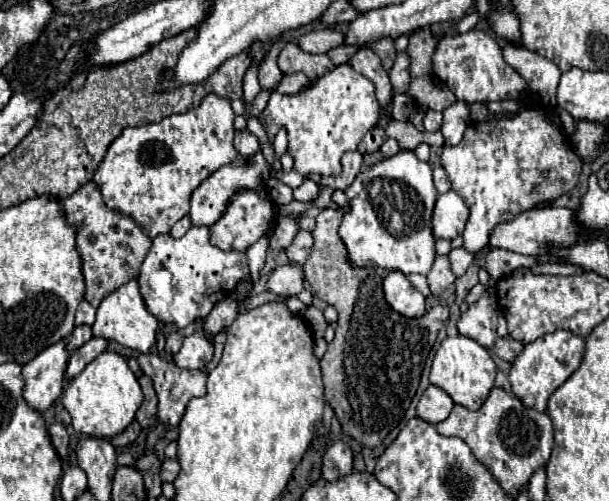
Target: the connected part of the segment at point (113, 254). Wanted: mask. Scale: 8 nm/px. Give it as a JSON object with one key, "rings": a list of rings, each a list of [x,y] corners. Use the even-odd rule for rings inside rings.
{"rings":[[[87,182],[73,196],[61,200],[61,214],[65,214],[67,222],[77,232],[77,252],[81,258],[83,278],[85,278],[85,300],[99,308],[99,304],[115,292],[119,286],[137,278],[139,268],[151,248],[151,238],[143,232],[143,228],[127,214],[119,210],[111,210],[101,196],[101,190],[95,182]]]}

